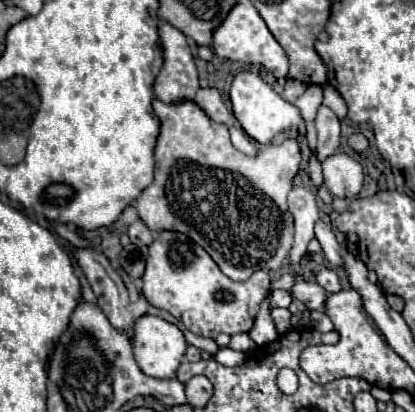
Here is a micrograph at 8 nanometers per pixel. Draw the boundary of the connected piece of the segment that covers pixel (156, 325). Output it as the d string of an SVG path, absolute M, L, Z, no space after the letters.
M144 315L134 325L132 349L134 349L136 365L140 367L142 373L156 377L156 379L172 379L172 377L176 377L176 369L182 363L182 357L186 351L186 341L184 341L182 331L176 325L164 321L156 315Z

